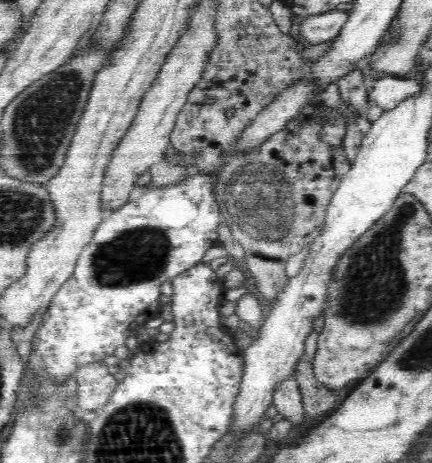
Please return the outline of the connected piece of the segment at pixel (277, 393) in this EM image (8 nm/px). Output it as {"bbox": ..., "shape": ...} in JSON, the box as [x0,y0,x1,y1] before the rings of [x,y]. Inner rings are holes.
{"bbox":[273,375,306,428],"shape":[[[293,375],[287,376],[273,390],[273,403],[279,411],[278,417],[292,422],[292,428],[298,428],[306,417],[301,392]]]}

